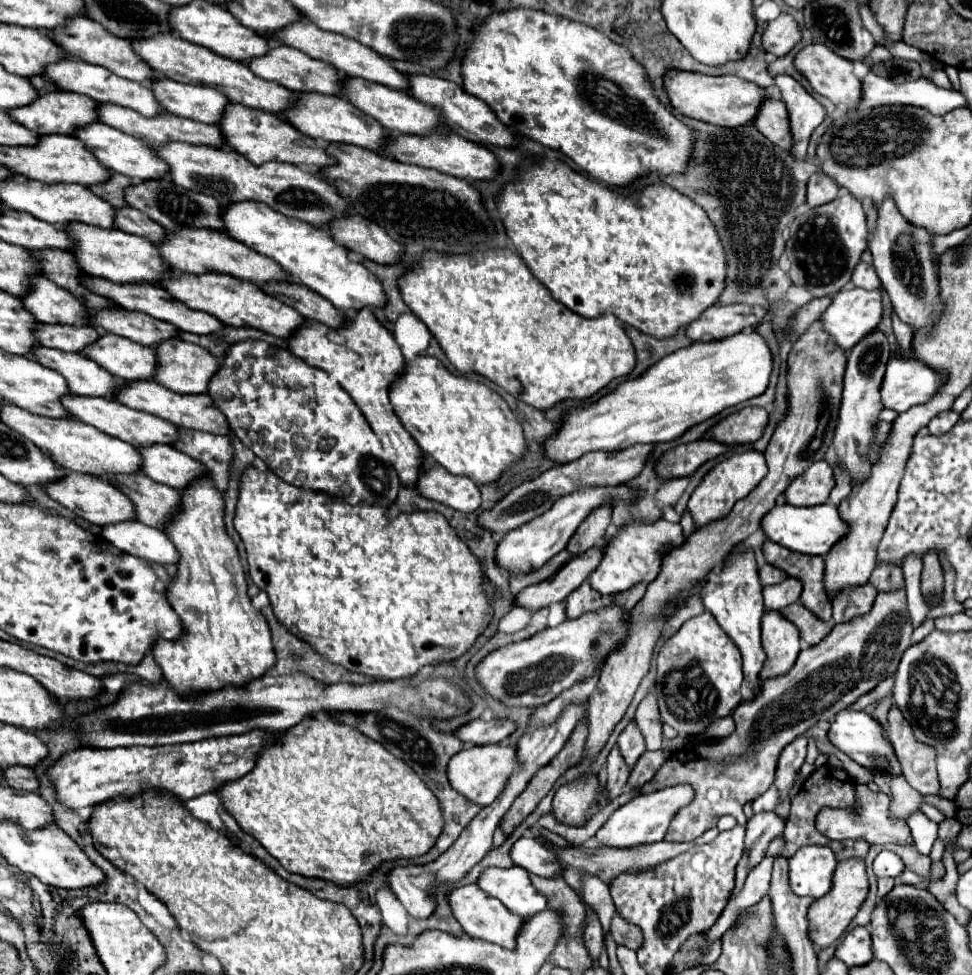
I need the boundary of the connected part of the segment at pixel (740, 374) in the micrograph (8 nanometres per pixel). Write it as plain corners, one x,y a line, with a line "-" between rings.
741,331
737,335
717,339
711,343
693,343
687,349
679,349
663,357
659,363
649,367
647,373
641,375
639,379
629,379
621,383
613,393
601,397
597,403
571,409
565,417
561,431
549,437
549,441
545,441
545,457
563,465
591,451
615,451
615,449
627,449
629,445
635,443
671,441
683,435
689,427
719,415
723,409
735,407
747,399
763,395
767,391
771,371
773,371
771,349
757,331

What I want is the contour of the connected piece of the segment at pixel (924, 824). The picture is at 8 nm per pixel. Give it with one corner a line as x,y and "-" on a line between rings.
917,811
917,815
909,815
909,821
907,821
911,833
913,833
913,839
915,839
915,847
921,855
929,855
931,853
931,847
937,839
937,823
933,823
931,819
927,819
921,811

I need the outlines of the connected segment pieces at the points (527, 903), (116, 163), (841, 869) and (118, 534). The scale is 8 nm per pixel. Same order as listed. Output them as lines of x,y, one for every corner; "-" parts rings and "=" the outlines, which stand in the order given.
521,867
485,869
477,885
491,897
497,897
511,913
523,919
529,919
547,909
547,897
533,887
529,873
=
105,123
87,125
87,127
79,129
75,137
81,139
97,155
97,159
103,165
107,165
113,173
121,173
121,175
127,175
127,177
139,179
139,181
149,181
149,177
167,177
167,173
169,173
169,167
165,165
165,161
161,161
157,157
155,149
151,145
145,145
141,139
125,135
119,129
113,129
=
857,857
839,861
831,891
809,907
809,937
815,943
815,947
821,947
821,949
829,947
833,941
837,941
845,933
845,929
857,915
859,907
867,899
867,893
869,893
869,881
865,873
865,861
=
125,521
103,527
103,539
113,543
117,549
153,561
157,565
177,565
179,553
167,535
159,529
151,529
139,521

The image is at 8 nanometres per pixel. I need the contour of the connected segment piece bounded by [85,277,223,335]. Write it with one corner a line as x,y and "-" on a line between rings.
89,277
89,281
85,281
85,285
89,285
89,289
91,289
93,293
99,293
99,295
103,295
103,297
115,301
115,303
121,305
123,309
141,311
141,313
147,313
147,315
151,315
151,317
169,321
169,323
173,323
175,327
179,327
181,331
187,331
187,333
211,335
211,333
223,329
223,323
221,323
217,317
187,307
185,303
177,301
175,297
171,297
163,287
145,285
145,283
141,283
141,285
119,285
119,283
113,283
113,281
105,281
105,279
101,279
101,277

